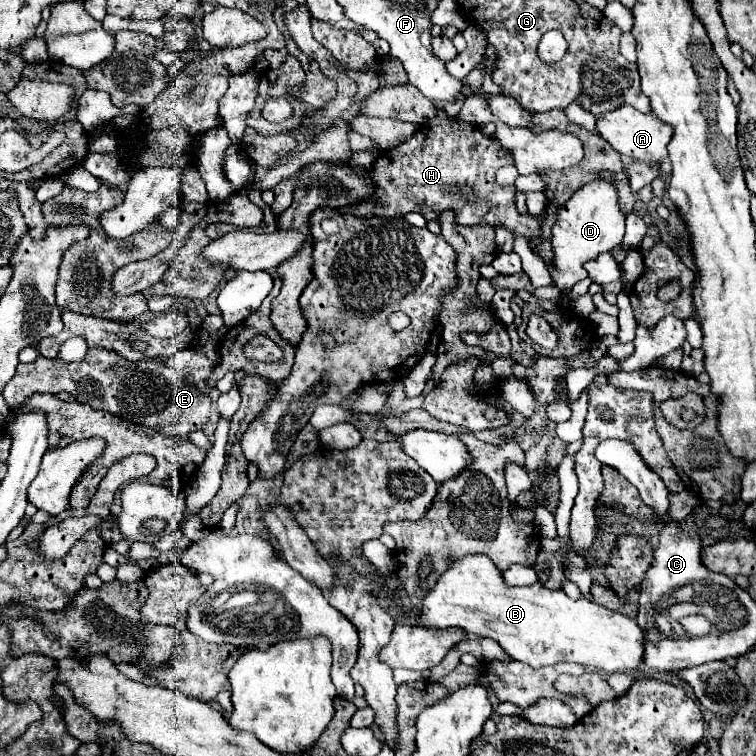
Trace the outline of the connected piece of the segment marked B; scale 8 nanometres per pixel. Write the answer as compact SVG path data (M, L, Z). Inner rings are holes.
M487 555L451 559L437 583L425 591L419 609L405 605L407 595L395 569L369 569L363 577L379 583L379 589L371 591L371 595L387 601L399 617L429 629L461 627L467 633L495 639L515 661L531 667L573 661L605 673L623 673L625 669L635 671L643 657L643 631L633 619L609 611L585 597L571 599L565 591L553 591L541 583L529 587L509 587L503 581L501 571Z

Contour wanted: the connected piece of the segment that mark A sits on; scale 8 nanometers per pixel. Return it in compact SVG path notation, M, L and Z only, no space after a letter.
M623 105L615 111L603 113L601 119L597 121L597 129L601 133L601 137L621 155L625 155L631 161L645 161L645 163L661 163L663 159L667 159L667 143L673 137L673 127L669 127L667 123L655 119L655 115L645 115L641 111L637 111L631 105Z

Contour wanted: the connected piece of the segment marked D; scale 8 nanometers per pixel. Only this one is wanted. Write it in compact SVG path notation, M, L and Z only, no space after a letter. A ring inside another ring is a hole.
M591 181L573 193L573 197L559 211L551 237L553 259L549 265L549 273L553 285L559 289L557 305L561 309L567 309L571 305L569 293L573 285L587 277L583 265L589 259L595 259L601 251L613 251L617 245L621 245L623 235L625 235L625 215L619 207L617 191L609 181Z

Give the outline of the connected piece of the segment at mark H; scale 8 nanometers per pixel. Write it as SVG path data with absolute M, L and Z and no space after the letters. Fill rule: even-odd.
M429 119L421 129L401 143L399 147L387 151L383 157L379 157L371 167L371 177L377 181L377 199L367 199L361 205L353 207L355 215L381 215L381 217L401 217L409 211L421 213L427 221L437 221L439 213L449 209L455 213L455 221L459 225L505 225L515 235L525 235L527 239L535 239L541 235L541 223L543 219L531 217L531 215L519 215L515 207L515 187L503 187L495 181L495 173L503 165L513 165L511 151L507 157L501 157L499 151L503 149L501 141L497 137L489 137L481 131L479 125L461 121L461 119Z

